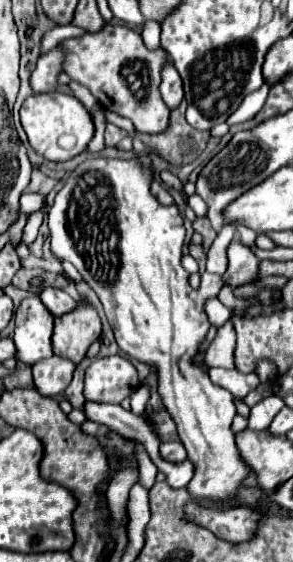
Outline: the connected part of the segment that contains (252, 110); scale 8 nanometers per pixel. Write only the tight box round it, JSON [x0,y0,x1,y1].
[227,83,269,125]

